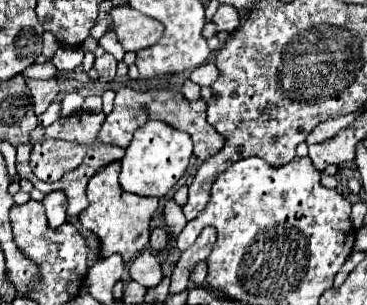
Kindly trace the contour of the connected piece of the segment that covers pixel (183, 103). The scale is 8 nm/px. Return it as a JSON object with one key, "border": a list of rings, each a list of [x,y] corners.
{"border":[[[122,87],[120,91],[116,91],[114,109],[110,115],[106,116],[106,121],[98,133],[98,141],[128,147],[132,133],[140,125],[144,125],[148,119],[162,119],[162,121],[170,123],[174,129],[188,133],[194,143],[193,153],[202,161],[208,159],[210,155],[218,153],[224,147],[224,137],[218,135],[218,131],[214,131],[214,127],[206,121],[206,103],[202,99],[188,101],[182,93],[174,93],[174,91],[152,89],[146,93],[140,93],[140,91],[134,91],[130,87]]]}

